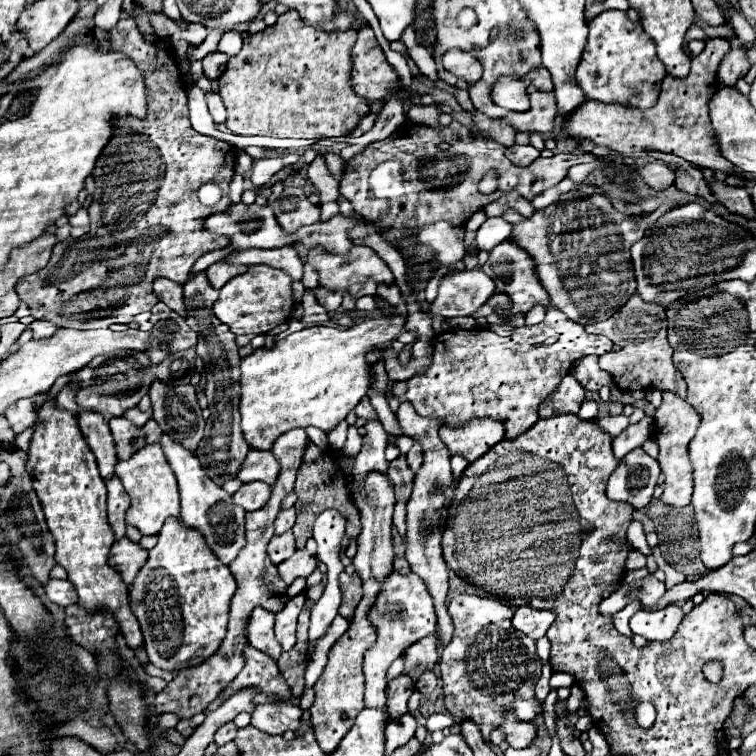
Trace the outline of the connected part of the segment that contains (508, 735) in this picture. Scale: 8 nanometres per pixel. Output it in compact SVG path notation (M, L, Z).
M505 710L505 722L499 728L505 732L505 740L513 748L527 748L535 738L535 726L517 722L517 718L513 718L513 710Z

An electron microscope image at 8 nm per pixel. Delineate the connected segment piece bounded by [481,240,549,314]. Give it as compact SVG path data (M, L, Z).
M505 240L501 242L499 246L495 246L491 252L489 252L489 260L485 262L485 266L481 268L485 274L489 274L495 284L497 284L497 292L507 292L513 300L513 310L511 314L515 312L523 312L527 314L535 304L543 304L543 306L549 306L549 296L545 292L545 288L541 286L537 274L535 274L535 264L533 260L529 258L529 254L525 250L521 250L519 246L515 246L513 242Z

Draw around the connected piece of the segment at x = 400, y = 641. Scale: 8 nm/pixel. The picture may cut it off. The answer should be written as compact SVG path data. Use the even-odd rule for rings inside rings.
M393 572L387 582L381 586L381 592L377 596L375 606L369 612L371 622L377 628L377 642L373 648L369 648L365 652L365 660L363 660L363 674L365 674L365 692L364 703L367 708L385 708L385 674L387 668L393 664L393 660L397 660L403 650L407 646L411 646L413 642L435 634L435 610L433 610L433 600L423 584L423 580L417 574L409 574L409 576L401 576L397 572Z

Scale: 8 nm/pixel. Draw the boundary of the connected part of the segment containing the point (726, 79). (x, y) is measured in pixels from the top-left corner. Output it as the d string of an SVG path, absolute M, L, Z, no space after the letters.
M733 38L731 40L731 52L723 58L723 62L719 66L719 72L717 72L717 78L721 80L723 86L735 86L737 78L745 76L749 68L751 66L747 62L745 48L741 48L741 42L737 38Z

